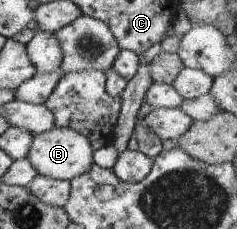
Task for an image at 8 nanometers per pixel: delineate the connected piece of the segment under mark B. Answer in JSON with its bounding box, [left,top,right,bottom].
[27,127,94,181]

